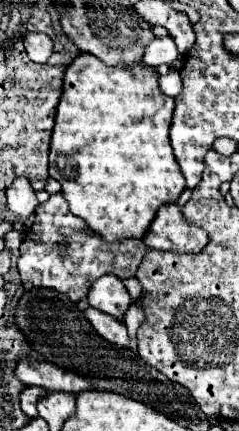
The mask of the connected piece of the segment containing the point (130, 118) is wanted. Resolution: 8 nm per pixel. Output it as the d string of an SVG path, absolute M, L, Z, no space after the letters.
M81 53L69 67L65 73L65 85L63 85L63 97L59 101L57 107L57 117L55 117L55 129L53 129L53 137L51 137L51 151L49 151L49 175L53 179L57 179L61 183L61 193L69 203L69 209L73 215L81 217L87 227L91 231L95 231L97 235L101 235L105 241L121 241L121 239L143 239L143 235L147 233L151 221L155 219L155 213L161 205L167 203L175 203L179 199L179 195L185 189L185 177L179 169L179 163L175 161L171 143L169 143L169 125L171 125L171 117L173 117L173 107L175 107L175 99L167 97L165 93L161 93L159 85L157 85L157 73L153 67L147 65L135 65L135 67L107 67L103 61L99 61L95 55L91 53Z

